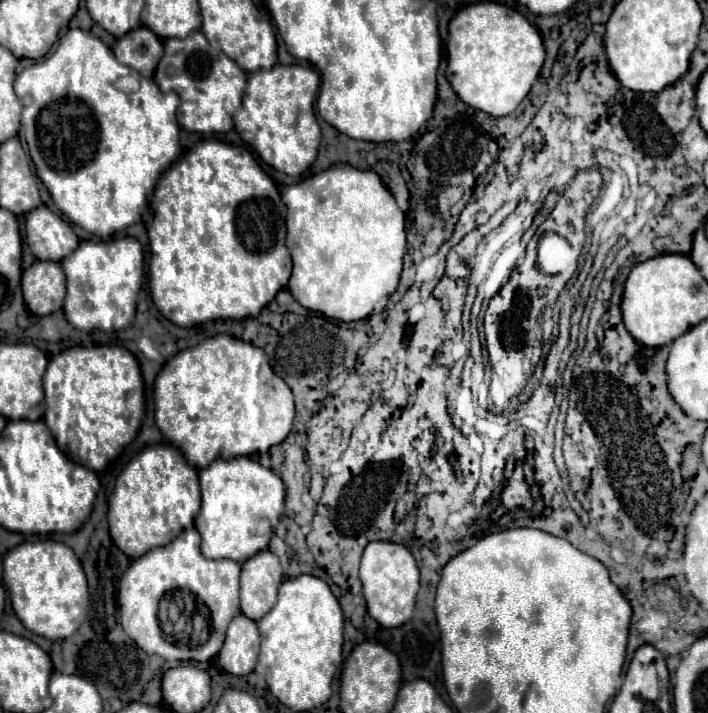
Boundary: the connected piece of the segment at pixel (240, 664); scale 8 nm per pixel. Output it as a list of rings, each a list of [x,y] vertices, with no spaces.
[[[238,615],[228,625],[224,647],[218,653],[218,665],[230,675],[250,675],[260,649],[260,633],[252,619]]]

